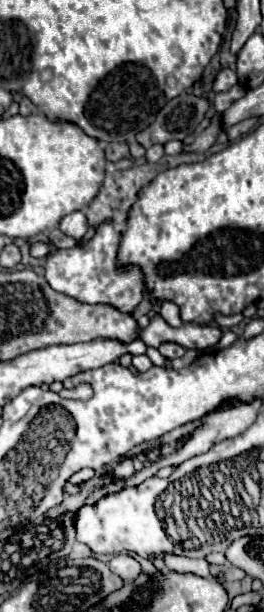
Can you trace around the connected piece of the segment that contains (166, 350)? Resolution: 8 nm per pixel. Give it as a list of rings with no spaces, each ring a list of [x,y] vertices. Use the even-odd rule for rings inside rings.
[[[163,343],[159,347],[159,353],[163,357],[167,357],[167,359],[177,359],[177,357],[183,357],[185,355],[185,349],[181,345],[177,345],[177,343]]]

